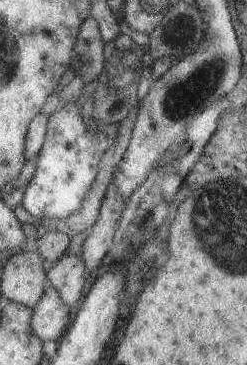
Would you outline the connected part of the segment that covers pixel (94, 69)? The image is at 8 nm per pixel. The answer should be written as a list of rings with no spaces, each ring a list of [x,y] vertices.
[[[86,19],[76,33],[76,43],[72,47],[72,61],[70,71],[86,83],[96,81],[104,67],[104,53],[102,53],[102,35],[98,23],[94,19]]]

